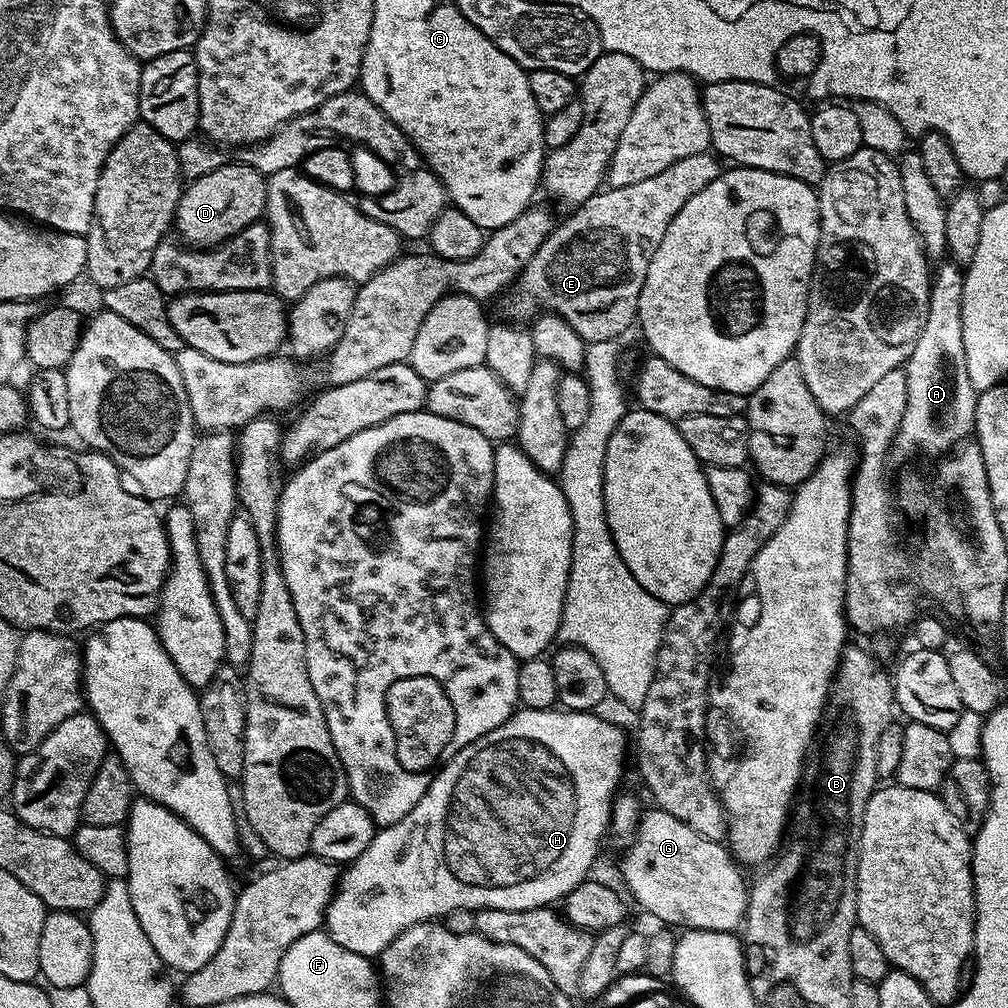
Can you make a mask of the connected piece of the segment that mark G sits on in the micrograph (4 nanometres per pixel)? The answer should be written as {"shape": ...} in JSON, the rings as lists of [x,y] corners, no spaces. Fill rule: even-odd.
{"shape":[[[653,807],[651,811],[645,811],[641,815],[640,825],[631,837],[632,845],[624,856],[624,880],[628,883],[629,892],[627,895],[632,895],[654,919],[661,920],[664,923],[661,925],[671,926],[676,930],[735,933],[745,923],[748,910],[749,885],[746,883],[746,876],[744,880],[740,873],[741,865],[721,841],[706,839],[661,808]]]}

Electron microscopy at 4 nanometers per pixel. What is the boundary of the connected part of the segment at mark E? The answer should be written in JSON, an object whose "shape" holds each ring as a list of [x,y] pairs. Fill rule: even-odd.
{"shape":[[[711,151],[690,154],[690,158],[682,158],[674,162],[674,166],[666,166],[662,174],[646,178],[646,182],[634,182],[634,186],[621,188],[608,186],[591,196],[585,204],[568,214],[560,225],[557,223],[551,229],[540,249],[520,272],[514,289],[516,288],[516,300],[520,303],[521,314],[532,318],[537,315],[536,307],[547,310],[570,322],[570,326],[574,326],[574,330],[586,342],[623,337],[623,332],[631,324],[633,327],[637,319],[638,298],[642,294],[646,270],[650,266],[654,250],[661,248],[660,243],[668,233],[670,222],[674,222],[681,210],[696,199],[700,190],[710,186],[714,178],[721,176],[722,166],[719,163],[721,161]]]}

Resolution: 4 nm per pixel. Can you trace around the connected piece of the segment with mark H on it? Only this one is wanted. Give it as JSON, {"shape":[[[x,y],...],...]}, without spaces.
{"shape":[[[521,707],[519,710],[512,713],[510,719],[502,726],[498,727],[489,735],[483,743],[479,746],[473,747],[467,755],[461,754],[456,757],[455,760],[451,760],[450,763],[444,765],[441,768],[440,773],[432,780],[432,785],[428,787],[428,793],[420,799],[418,806],[414,806],[414,810],[409,814],[402,822],[392,825],[390,828],[386,828],[375,833],[373,841],[370,842],[370,846],[364,853],[352,863],[347,865],[346,870],[348,873],[341,875],[338,880],[338,887],[335,896],[332,898],[332,903],[328,905],[326,913],[326,931],[331,936],[334,942],[338,942],[338,946],[342,946],[346,950],[353,952],[358,956],[365,956],[367,958],[376,958],[381,954],[388,951],[392,947],[397,938],[403,934],[408,928],[413,928],[415,924],[426,924],[429,922],[439,921],[441,918],[447,918],[450,913],[456,913],[460,911],[493,911],[493,912],[518,912],[523,913],[530,911],[528,904],[534,904],[537,908],[545,906],[555,905],[557,902],[563,901],[564,897],[568,896],[579,884],[583,884],[585,880],[589,879],[590,873],[588,872],[592,868],[592,863],[596,860],[596,855],[600,852],[600,839],[604,835],[609,835],[610,825],[612,823],[612,801],[616,799],[618,795],[618,789],[616,787],[620,784],[620,775],[624,772],[624,732],[616,724],[611,724],[608,720],[603,720],[600,714],[596,712],[570,712],[567,710],[553,710],[547,708],[546,710],[534,710],[533,708]]]}

